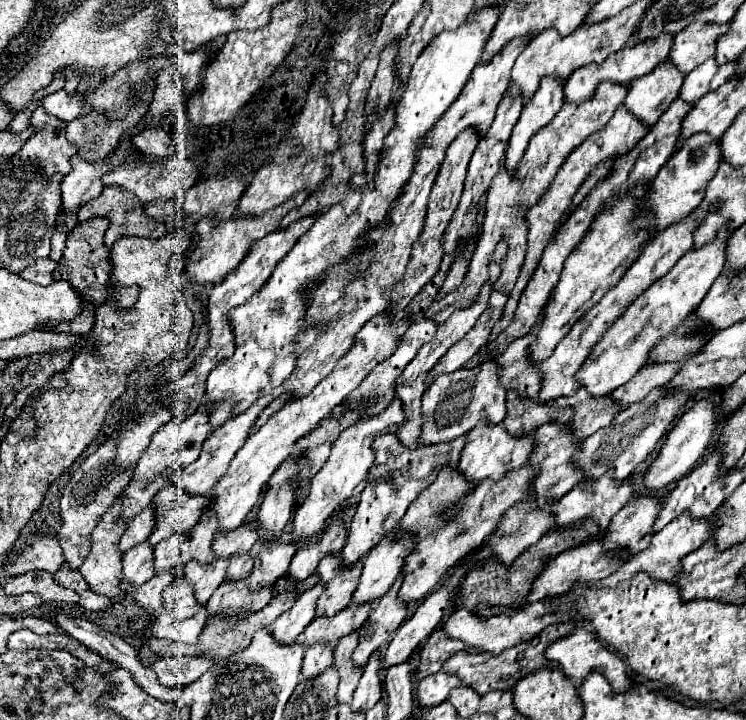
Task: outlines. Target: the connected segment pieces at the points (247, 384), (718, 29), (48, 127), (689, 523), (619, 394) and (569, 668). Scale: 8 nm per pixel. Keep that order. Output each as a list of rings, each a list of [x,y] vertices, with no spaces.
[[[479,8],[457,30],[443,30],[439,36],[435,36],[435,40],[431,40],[431,44],[419,54],[417,62],[413,64],[405,90],[395,104],[395,126],[383,142],[381,160],[373,176],[373,188],[367,182],[367,174],[355,174],[351,178],[351,184],[361,192],[359,206],[351,214],[347,214],[343,206],[331,206],[329,212],[321,214],[317,222],[307,230],[307,234],[303,234],[295,242],[291,252],[277,264],[269,282],[255,296],[251,296],[247,304],[229,312],[237,348],[233,358],[215,368],[207,378],[207,398],[215,402],[211,426],[221,424],[231,414],[235,416],[239,412],[245,412],[245,408],[249,408],[257,398],[273,392],[293,372],[295,356],[299,356],[299,344],[307,348],[307,344],[311,344],[311,340],[315,340],[317,336],[315,328],[303,328],[307,314],[307,296],[299,288],[307,280],[315,280],[317,284],[321,284],[335,260],[339,260],[343,252],[349,252],[359,242],[359,236],[363,236],[363,232],[367,232],[379,220],[383,220],[383,216],[387,216],[391,200],[395,200],[395,196],[403,192],[405,182],[411,178],[417,146],[461,94],[473,68],[479,64],[479,58],[491,36],[491,28],[495,28],[499,16],[501,8]]]
[[[693,22],[675,36],[669,60],[685,74],[715,54],[717,40],[729,32],[729,24]]]
[[[39,106],[33,112],[31,126],[35,126],[37,132],[25,142],[19,158],[23,162],[41,166],[45,170],[45,176],[53,176],[55,172],[65,176],[71,172],[69,158],[77,152],[77,146],[65,138],[67,122],[47,114],[47,110]]]
[[[677,516],[671,524],[667,524],[667,528],[663,528],[653,536],[651,544],[643,552],[639,552],[639,556],[635,556],[637,572],[647,572],[653,580],[673,584],[679,574],[681,558],[697,550],[705,542],[707,542],[707,520],[691,520],[689,516]]]
[[[647,364],[627,384],[623,384],[623,388],[617,388],[611,394],[611,400],[621,408],[629,408],[631,404],[641,402],[653,388],[665,386],[681,366],[683,364]]]
[[[575,628],[575,632],[571,636],[551,644],[547,648],[545,656],[547,656],[547,660],[559,662],[559,668],[565,672],[565,676],[569,676],[573,680],[575,686],[583,684],[583,678],[587,678],[587,674],[591,674],[591,672],[603,674],[615,692],[623,694],[623,692],[627,692],[633,686],[633,682],[629,680],[629,676],[625,672],[623,660],[613,650],[609,650],[593,632],[587,632],[583,628]]]

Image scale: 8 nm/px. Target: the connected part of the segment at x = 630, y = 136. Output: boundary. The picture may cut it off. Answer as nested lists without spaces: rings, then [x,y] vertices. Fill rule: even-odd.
[[[621,104],[621,106],[615,110],[615,114],[611,116],[611,120],[609,120],[601,130],[597,130],[597,132],[591,134],[587,140],[583,140],[583,142],[565,158],[565,162],[561,164],[561,168],[559,168],[559,172],[555,174],[553,182],[549,184],[547,192],[545,192],[545,194],[539,198],[539,202],[527,212],[529,234],[527,234],[527,254],[525,254],[525,262],[523,262],[523,266],[521,266],[521,274],[519,274],[519,278],[517,278],[515,290],[511,292],[511,296],[509,296],[509,300],[507,300],[507,306],[505,306],[505,310],[503,310],[503,316],[501,316],[499,322],[495,324],[495,328],[493,328],[493,332],[491,332],[489,340],[487,340],[487,344],[493,342],[495,336],[497,336],[499,332],[503,332],[503,330],[511,324],[513,314],[515,314],[515,308],[517,308],[517,302],[519,302],[519,298],[521,298],[521,292],[525,290],[527,282],[531,280],[531,276],[533,276],[533,272],[535,272],[535,268],[537,268],[537,264],[539,264],[539,260],[541,260],[541,254],[543,254],[545,246],[549,244],[549,240],[551,240],[551,236],[553,236],[553,232],[555,232],[555,224],[561,220],[565,208],[571,204],[575,192],[581,188],[581,184],[583,184],[583,180],[589,176],[589,172],[591,172],[595,166],[599,166],[603,160],[607,160],[607,158],[613,158],[613,156],[617,156],[617,154],[627,154],[643,136],[649,134],[649,130],[651,130],[649,124],[643,124],[641,120],[635,120],[635,116]]]

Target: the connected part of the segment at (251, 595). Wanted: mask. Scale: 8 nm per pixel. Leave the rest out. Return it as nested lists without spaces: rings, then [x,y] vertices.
[[[225,580],[207,602],[209,614],[237,618],[245,610],[259,610],[273,598],[273,584],[257,592],[249,590],[249,580]]]

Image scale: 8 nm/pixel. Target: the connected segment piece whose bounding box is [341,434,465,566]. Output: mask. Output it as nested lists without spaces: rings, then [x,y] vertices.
[[[383,434],[371,442],[371,448],[375,452],[375,462],[369,470],[367,486],[361,492],[361,500],[357,504],[355,518],[349,528],[347,544],[341,550],[345,566],[357,564],[363,556],[367,556],[367,552],[375,544],[379,544],[379,540],[387,534],[387,528],[391,528],[391,524],[397,524],[403,518],[403,514],[407,512],[409,504],[427,486],[431,486],[435,482],[435,476],[439,474],[439,470],[455,468],[457,460],[459,460],[459,452],[463,450],[463,444],[465,444],[465,436],[461,436],[459,440],[445,442],[445,444],[435,444],[431,448],[417,446],[411,452],[407,452],[407,448],[403,448],[403,444],[399,444],[399,438],[395,434]]]

